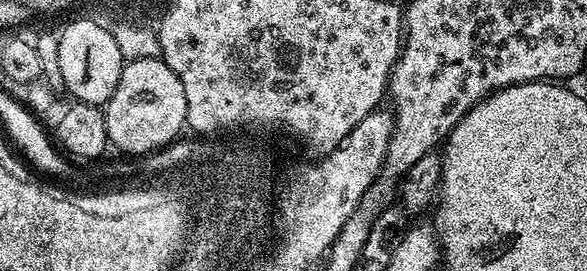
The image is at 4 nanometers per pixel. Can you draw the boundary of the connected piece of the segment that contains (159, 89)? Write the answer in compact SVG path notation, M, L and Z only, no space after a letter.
M163 57L147 58L146 60L125 61L124 71L118 80L118 88L114 88L114 96L103 107L106 120L108 141L117 146L124 156L143 156L153 150L162 150L172 145L181 137L188 117L186 116L186 91L182 88L182 80L174 76L174 72L165 64Z

